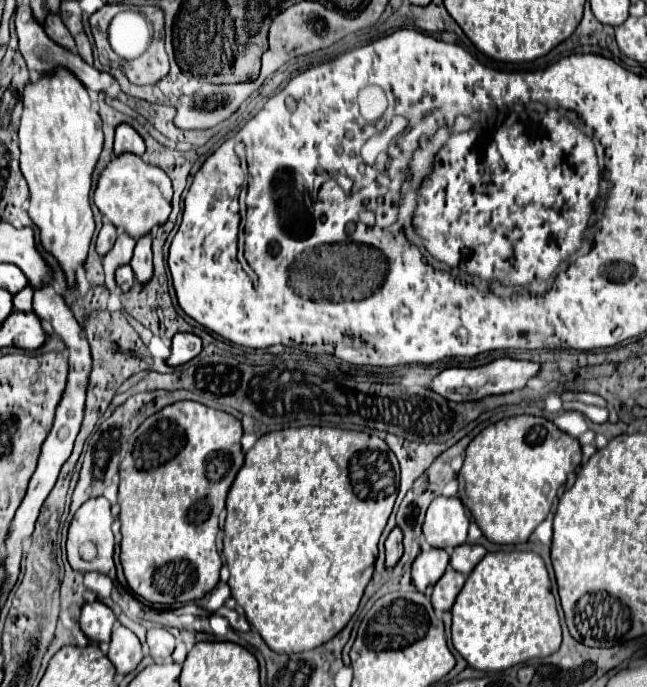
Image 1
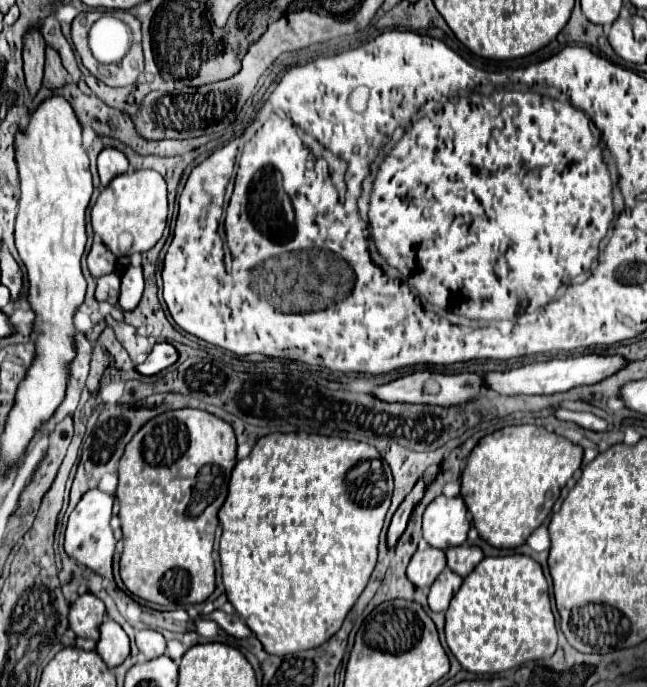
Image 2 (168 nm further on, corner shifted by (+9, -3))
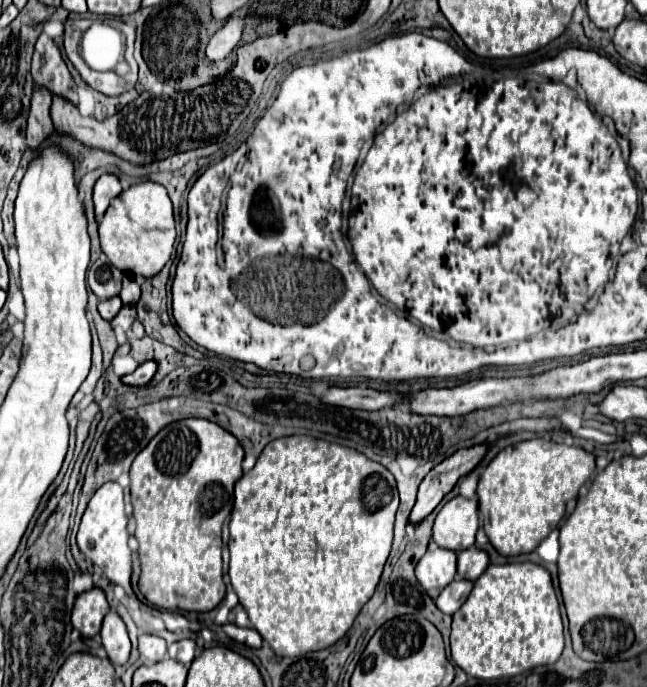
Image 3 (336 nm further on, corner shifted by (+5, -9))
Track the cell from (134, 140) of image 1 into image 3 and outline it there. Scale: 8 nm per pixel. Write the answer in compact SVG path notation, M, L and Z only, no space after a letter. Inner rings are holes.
M104 173L96 185L94 185L94 209L96 209L96 217L102 215L106 209L108 209L108 203L112 197L120 195L122 191L122 185L120 185L120 179L112 173Z

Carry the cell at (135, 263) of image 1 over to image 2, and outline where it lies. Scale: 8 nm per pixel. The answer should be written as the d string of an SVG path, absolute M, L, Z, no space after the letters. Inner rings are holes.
M132 255L130 265L122 271L122 289L120 289L120 299L118 307L120 311L132 311L136 309L142 289L144 289L144 277L142 277L142 267L140 267L140 257Z

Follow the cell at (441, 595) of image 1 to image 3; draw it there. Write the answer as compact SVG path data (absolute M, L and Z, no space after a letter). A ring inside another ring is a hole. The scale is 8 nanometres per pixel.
M458 577L442 589L442 593L436 599L436 607L446 615L454 615L462 607L462 603L468 599L470 591L472 591L472 583Z

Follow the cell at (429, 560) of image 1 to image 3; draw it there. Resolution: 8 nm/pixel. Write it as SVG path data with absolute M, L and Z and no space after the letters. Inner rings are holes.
M436 549L426 553L416 565L416 579L434 601L442 589L456 575L456 553L448 549Z

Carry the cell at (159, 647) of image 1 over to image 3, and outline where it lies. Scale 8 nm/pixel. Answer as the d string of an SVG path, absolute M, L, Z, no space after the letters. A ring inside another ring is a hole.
M140 633L138 635L138 651L150 663L156 663L156 661L168 657L168 653L166 653L166 641L162 637L148 635L148 633Z

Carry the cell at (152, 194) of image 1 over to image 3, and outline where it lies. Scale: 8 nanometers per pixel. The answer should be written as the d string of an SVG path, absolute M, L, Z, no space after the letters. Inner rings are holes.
M142 181L122 191L110 201L110 207L98 223L98 233L102 251L112 261L112 265L130 275L152 277L152 273L158 273L166 265L176 241L172 201L168 191L164 185L154 181Z

